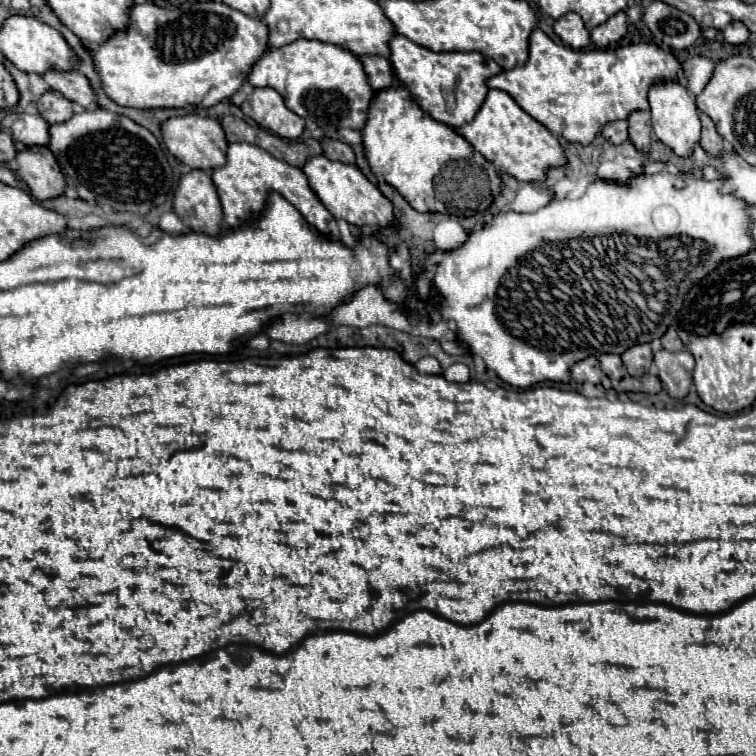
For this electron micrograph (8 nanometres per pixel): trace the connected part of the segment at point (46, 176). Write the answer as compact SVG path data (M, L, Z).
M29 146L17 152L17 176L27 182L37 200L59 198L67 190L67 180L47 146Z

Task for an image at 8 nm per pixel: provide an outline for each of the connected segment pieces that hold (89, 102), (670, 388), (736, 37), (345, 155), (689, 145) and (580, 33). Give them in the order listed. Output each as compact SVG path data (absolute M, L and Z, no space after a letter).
M51 70L51 72L45 72L43 78L53 90L59 90L71 102L77 102L83 108L97 106L97 96L91 88L91 82L81 72L53 72Z
M659 350L655 352L655 364L659 368L659 378L667 386L667 392L671 398L685 398L691 386L691 374L693 374L693 356L687 350L681 352L669 352Z
M731 22L725 30L723 36L729 44L745 44L751 36L751 32L747 30L747 26L743 26L743 22Z
M321 140L321 146L329 160L337 160L343 164L355 164L355 152L349 144L339 142L339 140Z
M665 82L665 84L653 86L649 90L649 104L651 104L651 124L653 124L655 136L665 146L669 146L679 158L689 158L693 154L693 148L699 144L701 122L699 122L695 100L687 94L685 86L681 86L679 82Z
M569 12L569 14L561 16L559 20L555 20L553 30L563 40L563 44L567 44L571 48L585 48L591 40L587 28L583 26L581 16L575 12Z

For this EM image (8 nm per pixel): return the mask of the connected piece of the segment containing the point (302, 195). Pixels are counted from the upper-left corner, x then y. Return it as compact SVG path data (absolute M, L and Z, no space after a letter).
M229 144L227 164L211 172L211 178L217 186L219 200L223 206L223 218L229 226L239 226L239 222L251 222L251 212L255 212L257 218L259 210L263 210L263 202L267 202L267 190L279 190L279 194L283 194L283 198L287 198L303 214L303 218L307 218L307 222L317 228L319 234L327 234L327 238L335 238L335 242L341 242L341 232L335 216L323 206L323 202L319 202L303 170L271 156L259 146Z

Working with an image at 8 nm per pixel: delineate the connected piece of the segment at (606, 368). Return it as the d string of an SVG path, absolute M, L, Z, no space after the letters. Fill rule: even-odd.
M601 354L599 362L601 362L601 370L611 380L621 380L627 374L627 370L625 370L625 366L621 362L621 356L617 356L617 354Z

